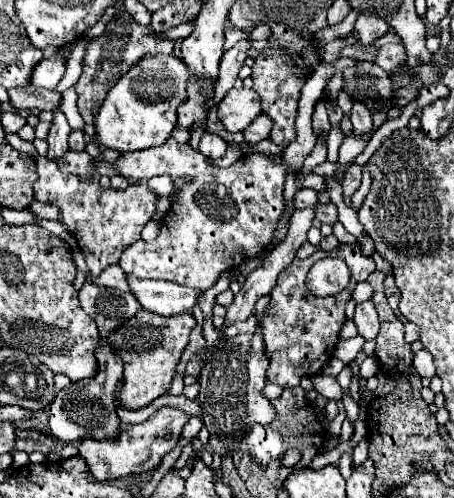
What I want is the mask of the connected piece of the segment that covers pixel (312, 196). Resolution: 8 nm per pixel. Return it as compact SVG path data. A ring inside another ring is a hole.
M301 188L301 190L297 190L297 194L295 194L295 206L297 206L297 208L311 208L311 206L315 206L317 202L319 202L317 190L313 190L313 188Z

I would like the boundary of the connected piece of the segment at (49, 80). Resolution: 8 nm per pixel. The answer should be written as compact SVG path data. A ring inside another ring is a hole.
M45 58L35 66L31 84L47 90L55 90L67 68L67 58Z

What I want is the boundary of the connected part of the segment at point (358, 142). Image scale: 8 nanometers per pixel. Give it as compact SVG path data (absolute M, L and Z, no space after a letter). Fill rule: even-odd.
M353 134L347 136L343 140L341 148L339 148L339 164L347 166L357 154L361 154L365 150L367 142L369 142L369 136L365 136L365 138L359 138L359 136L353 136Z

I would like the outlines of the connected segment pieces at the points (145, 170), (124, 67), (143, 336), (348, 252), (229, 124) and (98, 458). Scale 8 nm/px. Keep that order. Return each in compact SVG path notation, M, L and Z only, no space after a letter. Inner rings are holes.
M341 57L335 62L321 60L321 64L301 90L299 110L295 118L297 138L287 144L281 154L249 154L229 168L219 168L213 166L199 150L193 150L189 144L179 144L173 138L155 148L121 154L113 162L113 168L121 176L153 178L167 174L171 176L171 180L189 176L191 182L171 192L171 210L167 218L161 220L159 236L153 242L139 240L131 244L123 252L119 266L127 274L137 278L163 278L177 284L189 284L191 288L207 290L217 282L221 272L241 266L245 260L253 258L257 252L269 246L285 208L283 184L287 180L287 174L289 170L297 172L303 166L317 140L311 128L315 102L321 98L327 82L335 72L343 70L345 64L353 67L356 63L356 59L348 57ZM275 158L279 158L281 162L275 162Z
M127 10L115 12L115 16L105 24L105 32L101 36L95 36L89 40L85 48L85 58L83 58L83 74L79 82L75 84L75 92L79 96L77 108L79 114L83 116L85 124L93 124L93 118L103 104L107 92L113 88L113 84L127 74L143 56L147 54L171 54L175 46L175 40L165 40L159 38L151 26L143 26L135 22L135 18Z
M139 310L133 318L125 320L119 328L109 332L103 340L115 348L115 354L123 360L125 372L119 386L119 402L127 410L143 408L151 404L155 398L165 394L175 376L177 362L189 344L189 334L195 326L193 314L179 316L155 316L153 312Z
M339 244L335 250L331 252L315 252L313 256L299 260L295 258L291 262L291 266L287 266L279 278L277 278L277 286L273 288L273 292L269 294L269 306L265 310L265 316L261 320L263 324L263 332L265 332L265 350L267 354L271 354L271 364L269 364L269 380L283 386L283 388L293 388L299 384L301 376L315 376L317 372L323 370L323 366L329 362L329 358L333 356L335 344L339 342L339 328L345 322L345 304L353 294L353 288L357 282L367 280L367 276L375 270L375 262L371 256L365 256L359 244ZM319 258L343 258L345 264L351 270L351 280L347 284L347 288L335 296L313 296L307 286L305 286L305 278L309 268L319 260Z
M231 88L219 102L217 116L229 132L243 132L261 114L261 100L255 90Z
M163 406L149 420L141 424L123 424L123 432L115 444L107 444L105 440L83 440L83 444L79 446L79 454L87 460L91 474L101 482L149 472L159 466L161 458L169 450L175 448L187 420L189 420L189 414L185 414L183 410Z

